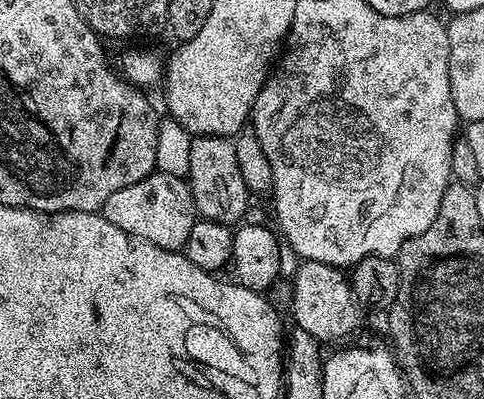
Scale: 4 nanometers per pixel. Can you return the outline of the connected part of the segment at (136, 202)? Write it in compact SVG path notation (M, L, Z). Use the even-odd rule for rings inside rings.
M157 169L144 177L144 181L136 181L136 185L128 185L127 188L112 193L112 197L104 201L100 214L112 221L116 229L124 229L124 233L128 233L133 239L148 241L158 249L169 251L182 251L185 248L188 233L192 233L192 225L200 218L194 208L189 182Z

